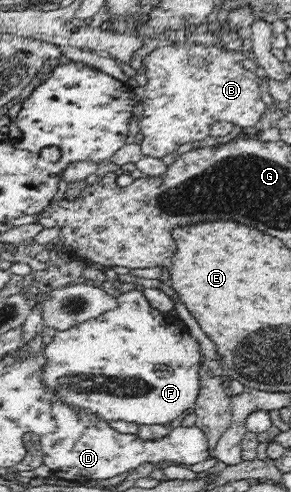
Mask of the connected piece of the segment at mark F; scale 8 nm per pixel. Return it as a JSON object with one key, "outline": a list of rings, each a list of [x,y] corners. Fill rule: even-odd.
{"outline":[[[133,290],[126,291],[116,297],[117,307],[111,311],[106,311],[95,317],[95,319],[88,319],[83,323],[77,324],[67,331],[57,331],[52,337],[52,341],[46,345],[43,356],[45,356],[45,365],[43,365],[43,373],[41,373],[44,387],[53,393],[58,399],[65,401],[68,405],[75,405],[81,407],[94,415],[97,415],[103,421],[127,421],[127,423],[137,423],[141,425],[164,425],[169,424],[184,411],[189,408],[194,408],[196,400],[200,391],[200,377],[199,371],[201,369],[204,357],[201,355],[201,347],[197,339],[193,338],[185,329],[169,323],[167,319],[163,321],[163,312],[149,304],[149,300],[145,298],[142,291]]]}

